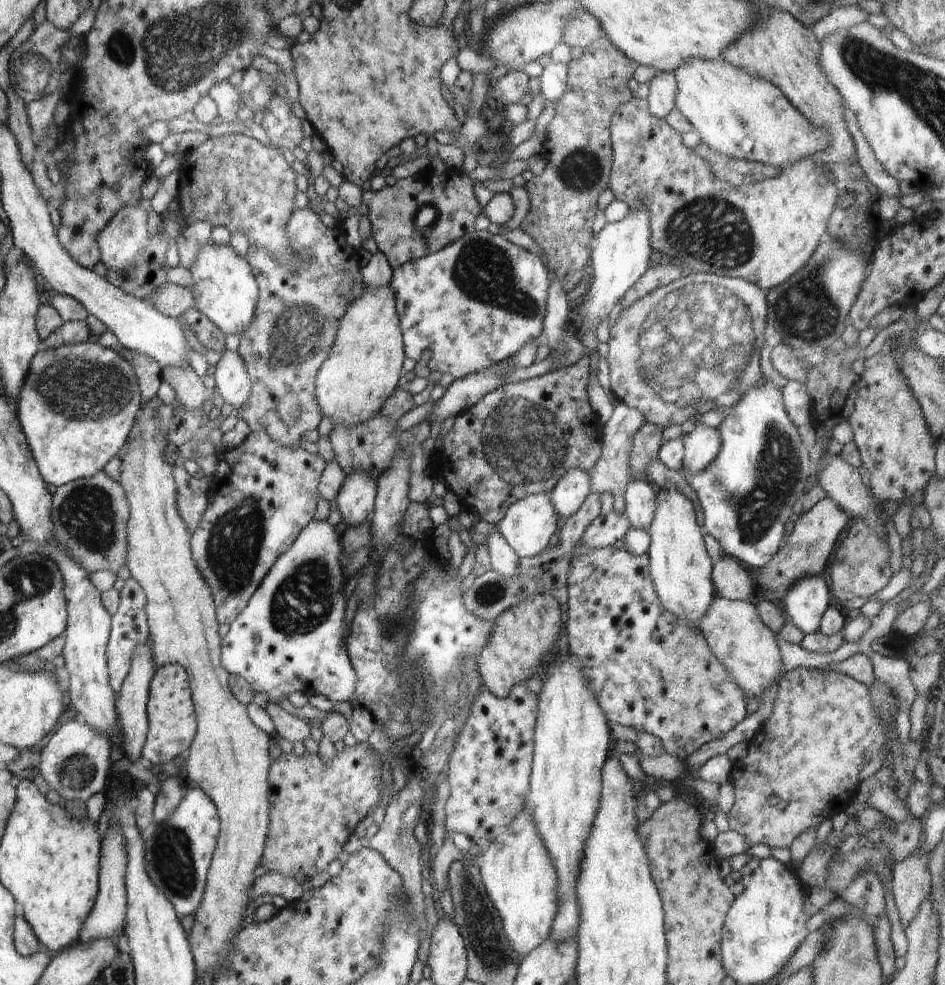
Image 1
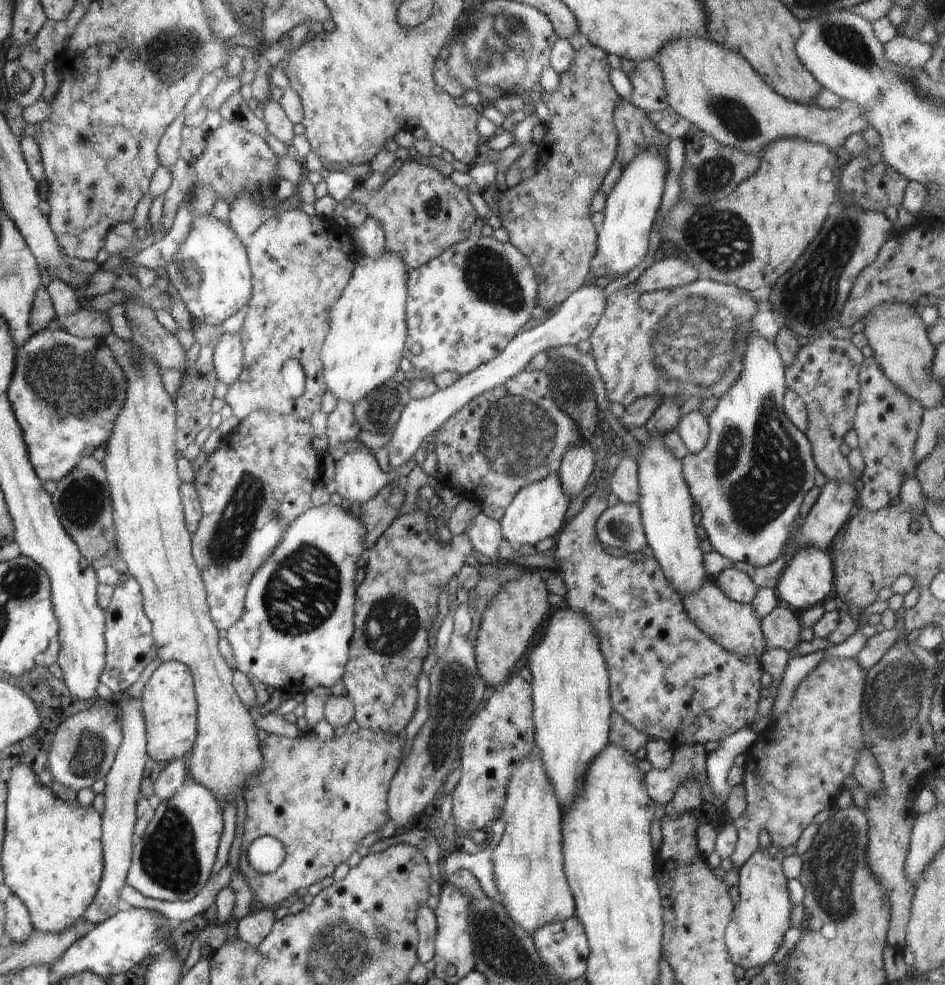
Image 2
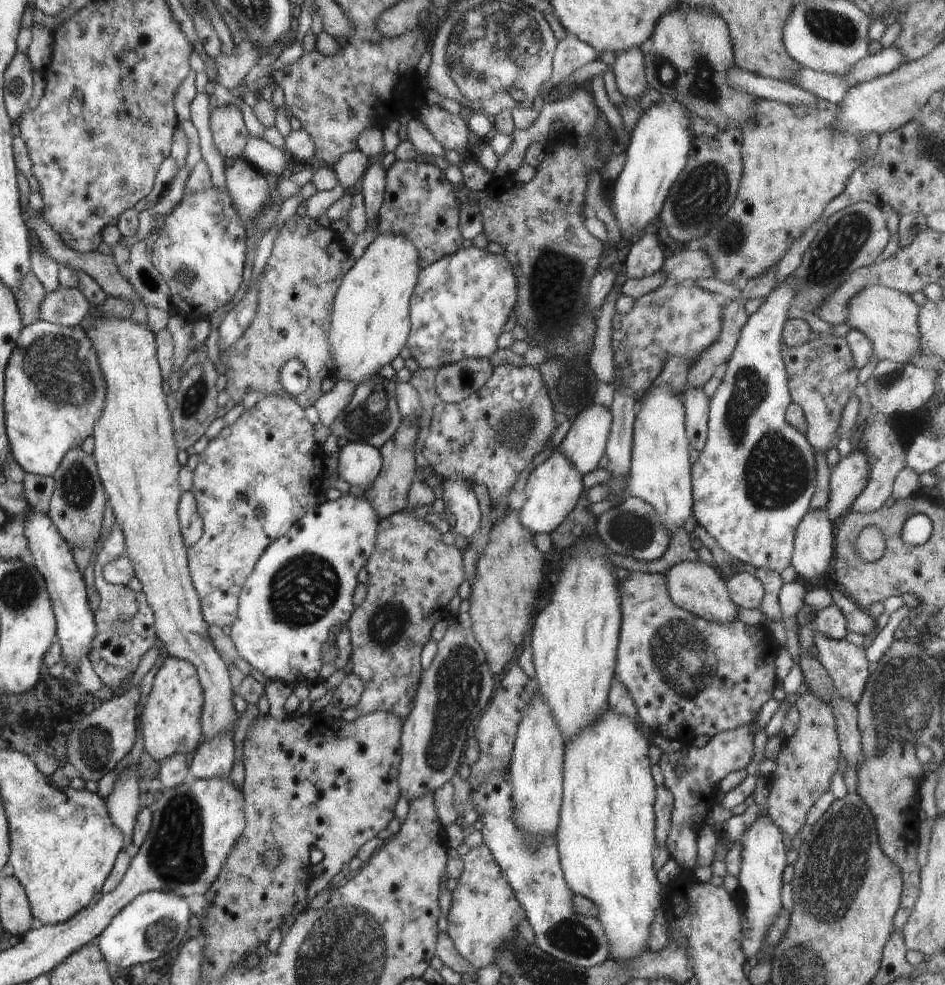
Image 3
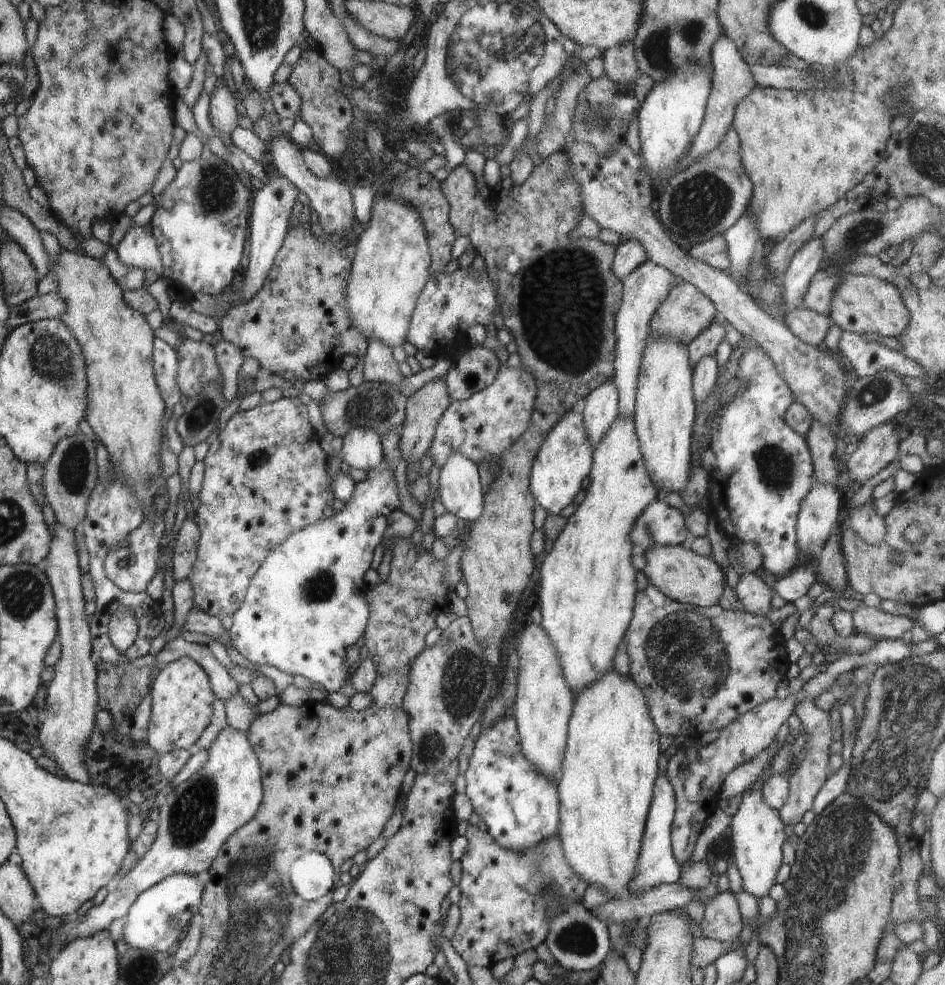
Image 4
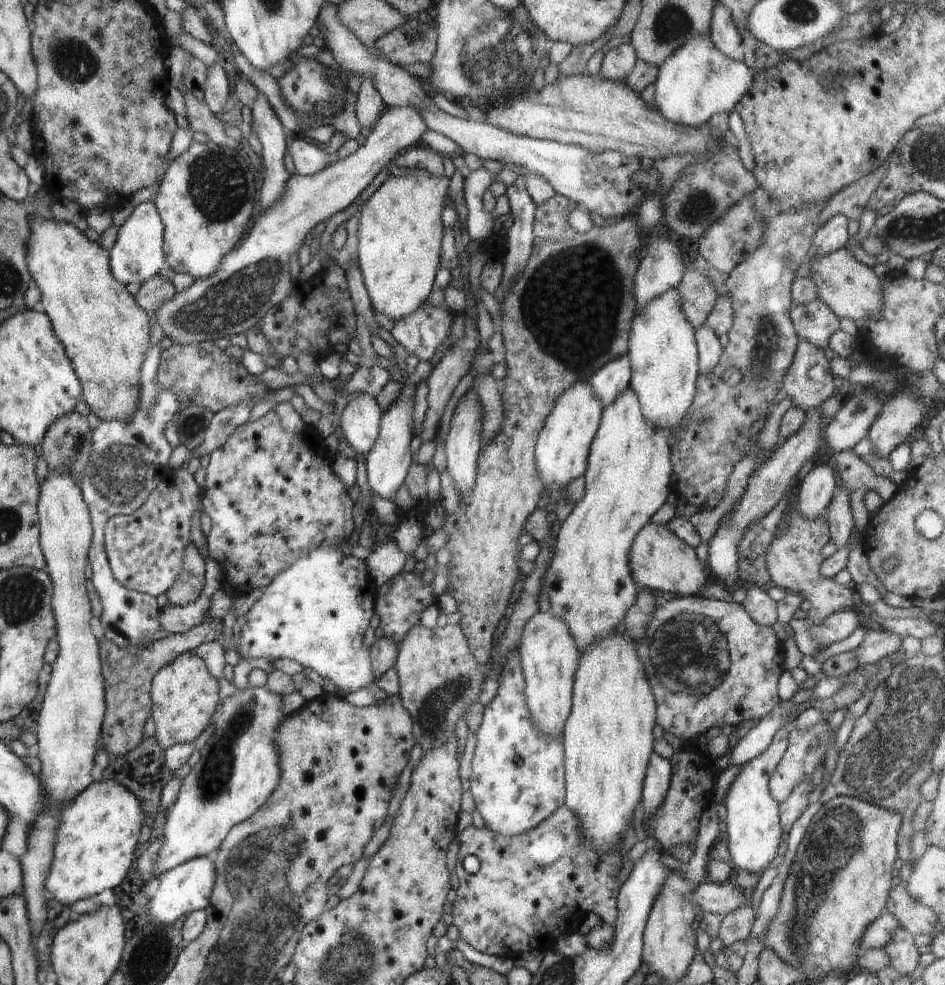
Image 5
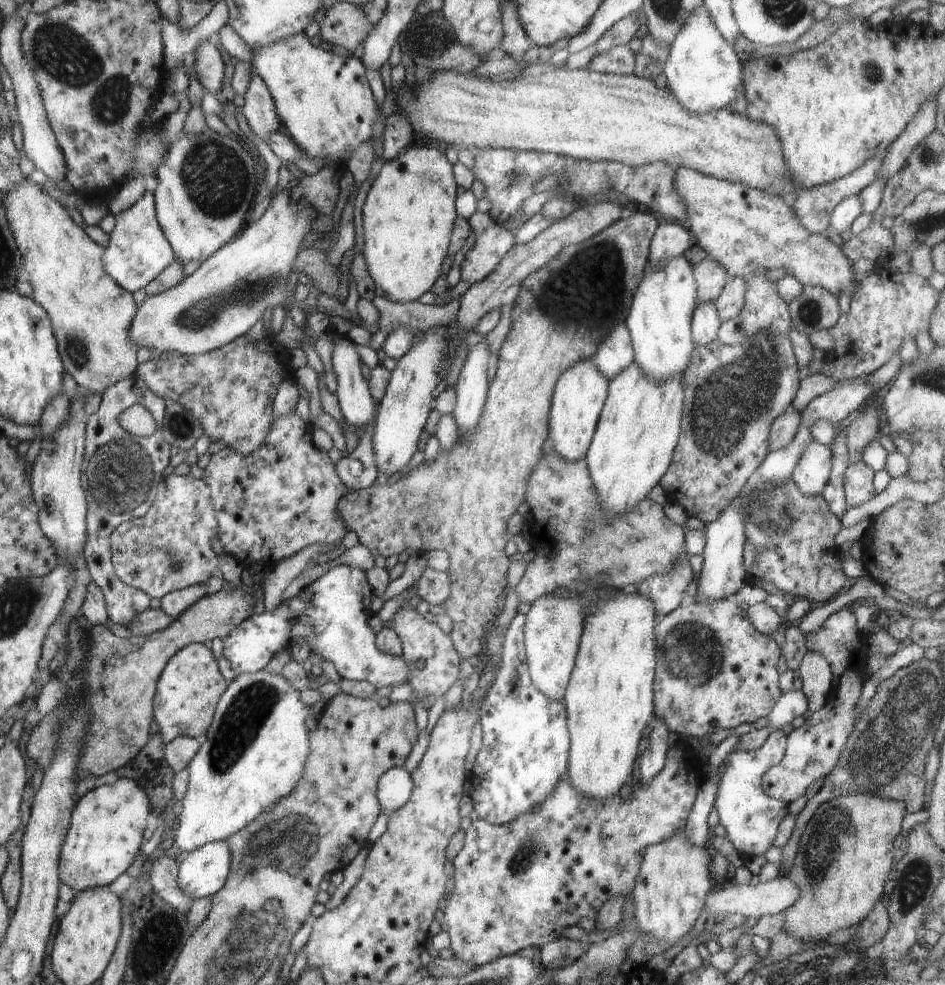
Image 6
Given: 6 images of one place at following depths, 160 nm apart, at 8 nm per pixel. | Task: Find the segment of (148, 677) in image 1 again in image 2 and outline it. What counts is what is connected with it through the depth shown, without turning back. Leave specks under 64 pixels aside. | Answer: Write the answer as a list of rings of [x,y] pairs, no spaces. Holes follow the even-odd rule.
[[[130,696],[129,702],[119,701],[117,698],[119,711],[123,718],[123,741],[115,754],[114,762],[105,776],[105,789],[103,790],[105,806],[102,816],[102,844],[104,845],[105,868],[98,890],[90,906],[84,911],[82,918],[93,925],[102,923],[112,915],[116,915],[116,902],[118,902],[118,892],[127,882],[128,868],[130,868],[130,856],[132,856],[132,832],[134,832],[134,822],[137,822],[136,802],[138,802],[138,792],[140,792],[140,782],[142,772],[145,772],[145,764],[148,762],[147,728],[144,714],[140,706],[140,700]]]

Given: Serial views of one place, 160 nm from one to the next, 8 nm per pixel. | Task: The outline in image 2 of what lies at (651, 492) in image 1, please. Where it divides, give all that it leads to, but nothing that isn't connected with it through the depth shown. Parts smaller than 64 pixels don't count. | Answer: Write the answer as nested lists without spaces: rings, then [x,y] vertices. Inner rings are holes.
[[[626,452],[610,478],[609,490],[618,496],[619,501],[630,504],[639,504],[639,484],[637,462],[632,455]]]

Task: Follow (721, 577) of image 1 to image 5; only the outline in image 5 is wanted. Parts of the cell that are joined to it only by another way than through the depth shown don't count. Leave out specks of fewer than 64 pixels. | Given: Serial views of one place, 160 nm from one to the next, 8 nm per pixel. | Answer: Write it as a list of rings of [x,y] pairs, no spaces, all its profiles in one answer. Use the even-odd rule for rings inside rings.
[[[749,584],[746,587],[746,600],[742,603],[746,612],[759,624],[772,627],[777,622],[777,603],[766,591],[766,588]]]

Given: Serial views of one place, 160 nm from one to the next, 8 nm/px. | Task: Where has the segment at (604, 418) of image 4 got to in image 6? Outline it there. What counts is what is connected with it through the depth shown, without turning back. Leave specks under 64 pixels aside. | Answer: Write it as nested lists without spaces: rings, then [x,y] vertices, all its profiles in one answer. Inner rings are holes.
[[[618,323],[609,335],[605,336],[605,339],[598,345],[596,352],[593,354],[598,370],[609,378],[609,382],[617,374],[620,374],[629,364],[632,364],[635,360],[633,344],[629,335],[628,327],[626,323]]]

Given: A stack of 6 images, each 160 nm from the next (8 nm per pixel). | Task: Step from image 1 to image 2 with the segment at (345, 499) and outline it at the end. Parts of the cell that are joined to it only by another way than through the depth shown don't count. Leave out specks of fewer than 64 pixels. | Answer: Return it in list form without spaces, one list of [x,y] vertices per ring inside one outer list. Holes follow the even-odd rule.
[[[354,450],[335,462],[336,492],[350,500],[355,509],[390,484],[388,477],[380,469],[372,450]]]

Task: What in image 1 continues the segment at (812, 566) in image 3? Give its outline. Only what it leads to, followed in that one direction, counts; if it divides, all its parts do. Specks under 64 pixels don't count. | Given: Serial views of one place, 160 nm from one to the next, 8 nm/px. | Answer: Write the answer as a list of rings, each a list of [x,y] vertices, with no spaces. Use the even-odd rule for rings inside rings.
[[[806,575],[795,580],[781,598],[781,607],[788,620],[804,634],[816,632],[822,615],[829,607],[830,589],[820,575]]]

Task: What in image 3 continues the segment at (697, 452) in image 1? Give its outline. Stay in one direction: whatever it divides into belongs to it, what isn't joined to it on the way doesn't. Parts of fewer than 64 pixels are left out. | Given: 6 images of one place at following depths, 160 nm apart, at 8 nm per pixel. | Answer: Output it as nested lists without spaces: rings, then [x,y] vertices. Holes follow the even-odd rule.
[[[703,387],[686,389],[681,395],[685,406],[685,431],[689,446],[700,452],[707,439],[709,396],[704,392]]]

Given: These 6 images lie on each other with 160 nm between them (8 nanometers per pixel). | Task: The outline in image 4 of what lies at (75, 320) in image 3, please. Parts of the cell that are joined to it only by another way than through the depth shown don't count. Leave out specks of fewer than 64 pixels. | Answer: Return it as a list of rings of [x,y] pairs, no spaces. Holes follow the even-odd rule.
[[[60,292],[34,296],[22,306],[11,308],[10,329],[16,329],[38,320],[61,319],[64,310],[66,310],[66,300],[60,296]]]

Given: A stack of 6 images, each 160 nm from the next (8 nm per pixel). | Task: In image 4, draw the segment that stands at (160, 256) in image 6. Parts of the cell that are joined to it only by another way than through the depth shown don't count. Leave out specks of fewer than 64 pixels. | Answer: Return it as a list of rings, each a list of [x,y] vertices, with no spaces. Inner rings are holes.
[[[132,224],[124,239],[117,245],[116,252],[122,264],[140,268],[144,273],[146,270],[152,270],[159,276],[162,275],[162,262],[156,238],[145,226]]]

